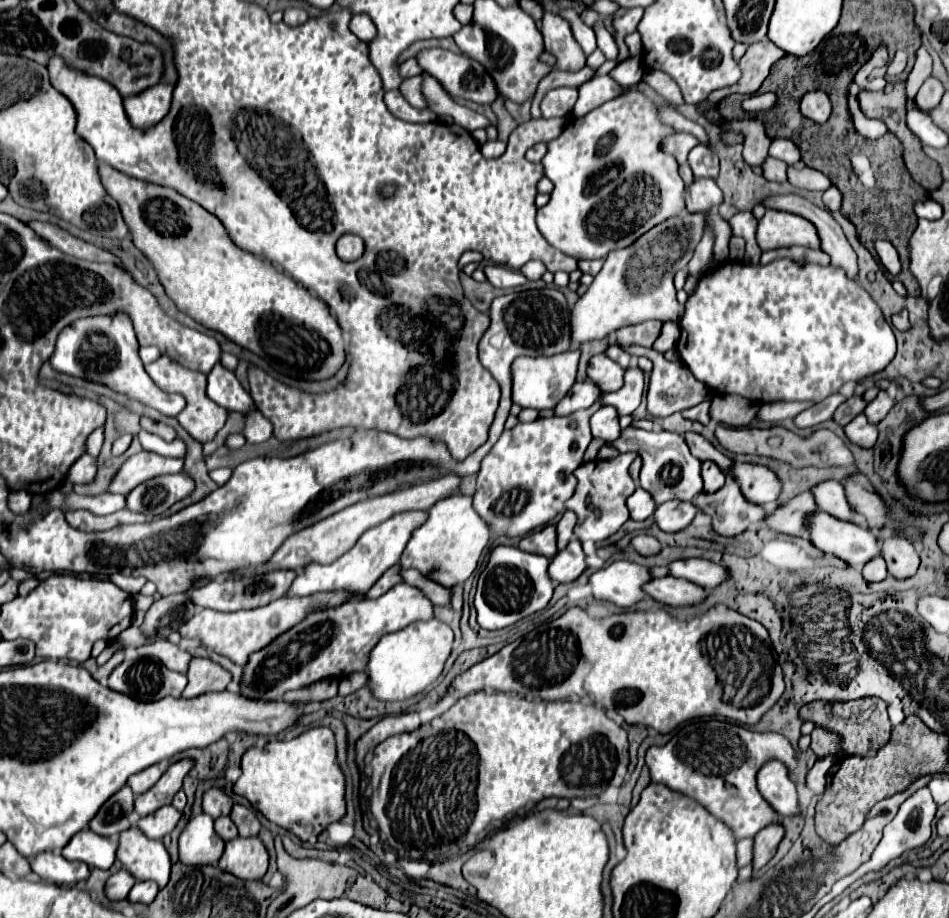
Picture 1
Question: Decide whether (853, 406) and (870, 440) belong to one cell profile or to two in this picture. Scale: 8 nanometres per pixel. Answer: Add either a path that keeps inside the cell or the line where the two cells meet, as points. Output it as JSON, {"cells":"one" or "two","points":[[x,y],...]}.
{"cells":"two","points":[[844,427],[846,426],[846,424],[849,424],[856,416],[859,416],[861,413],[863,413]]}

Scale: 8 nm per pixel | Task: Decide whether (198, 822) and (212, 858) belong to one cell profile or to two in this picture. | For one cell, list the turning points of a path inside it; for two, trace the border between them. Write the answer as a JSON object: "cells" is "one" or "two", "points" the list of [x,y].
{"cells":"one","points":[[202,840]]}

